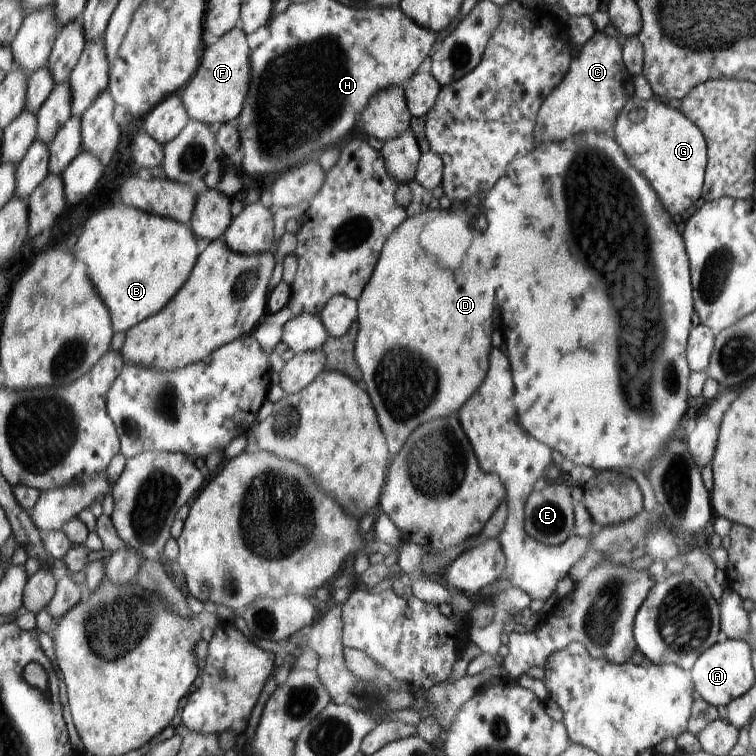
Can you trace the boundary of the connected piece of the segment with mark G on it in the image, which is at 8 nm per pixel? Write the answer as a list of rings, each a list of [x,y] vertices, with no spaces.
[[[636,95],[624,105],[615,132],[616,138],[624,142],[624,154],[632,158],[636,170],[652,184],[666,209],[673,215],[683,216],[702,196],[704,188],[708,146],[699,126],[683,112],[664,104],[664,100],[644,100]]]

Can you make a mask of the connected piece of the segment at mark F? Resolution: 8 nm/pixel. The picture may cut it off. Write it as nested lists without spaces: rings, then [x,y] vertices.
[[[240,27],[231,30],[230,33],[224,34],[218,38],[218,41],[211,46],[208,46],[207,52],[203,54],[203,62],[199,66],[198,72],[188,81],[188,86],[184,89],[184,94],[181,95],[184,108],[188,113],[189,120],[198,120],[204,124],[228,124],[232,120],[239,118],[243,112],[244,102],[246,101],[248,90],[251,88],[252,67],[250,58],[250,48],[246,42],[246,34]]]

